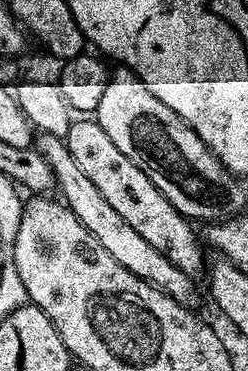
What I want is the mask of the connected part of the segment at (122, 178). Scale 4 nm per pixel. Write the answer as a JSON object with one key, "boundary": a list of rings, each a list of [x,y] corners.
{"boundary":[[[75,119],[65,141],[72,158],[84,171],[85,176],[89,177],[89,181],[100,190],[105,201],[121,218],[140,234],[144,242],[151,243],[156,250],[163,252],[168,260],[174,266],[179,266],[181,272],[188,274],[190,279],[199,279],[198,276],[205,273],[206,261],[204,262],[202,248],[194,234],[195,225],[178,213],[176,206],[172,206],[172,202],[168,202],[168,198],[164,198],[164,194],[160,194],[160,190],[152,186],[152,178],[148,178],[148,174],[144,174],[144,170],[140,170],[140,166],[136,166],[132,158],[127,158],[115,146],[112,138],[104,134],[97,119]]]}

